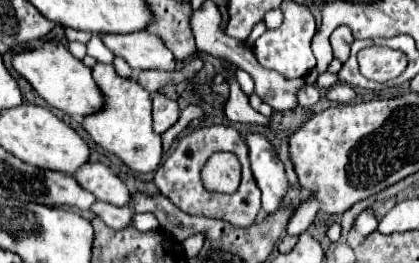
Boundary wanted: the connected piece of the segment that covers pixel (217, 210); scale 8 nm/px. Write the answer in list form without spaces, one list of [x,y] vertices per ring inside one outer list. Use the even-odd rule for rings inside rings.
[[[202,125],[202,127],[194,129],[192,133],[188,133],[186,137],[182,137],[176,151],[154,171],[154,185],[158,187],[160,195],[168,197],[184,213],[220,219],[220,221],[230,223],[232,227],[250,227],[260,213],[260,191],[258,191],[258,185],[254,183],[254,177],[250,171],[248,147],[246,147],[246,141],[240,137],[240,133],[232,127]],[[216,151],[232,151],[242,165],[242,181],[240,181],[238,191],[232,195],[206,191],[202,185],[200,171],[206,165],[206,161],[210,159],[210,155]]]

